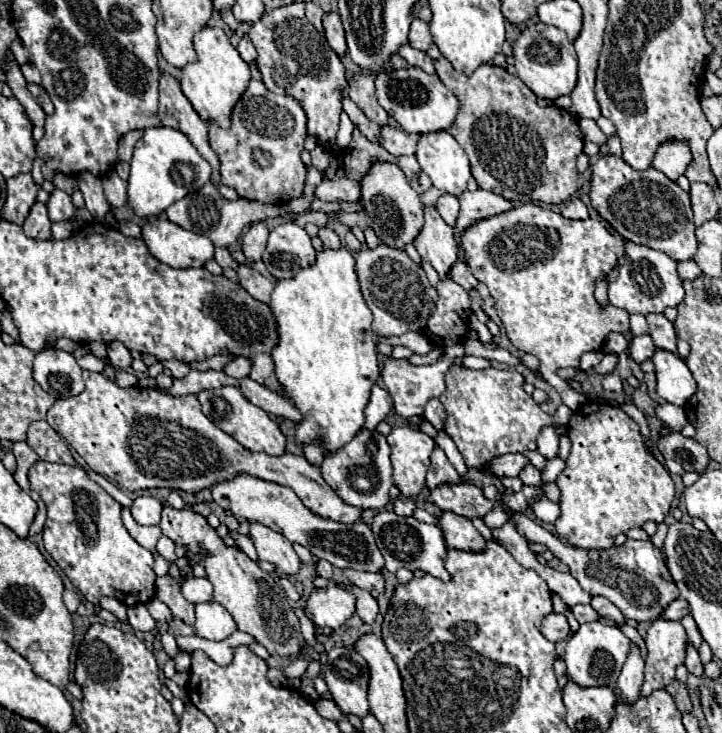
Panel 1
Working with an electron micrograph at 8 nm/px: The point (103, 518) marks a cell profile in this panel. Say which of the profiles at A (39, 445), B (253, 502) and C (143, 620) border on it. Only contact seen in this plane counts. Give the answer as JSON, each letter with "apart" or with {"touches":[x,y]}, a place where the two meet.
{"A":{"touches":[61,463]},"B":"apart","C":{"touches":[136,603]}}

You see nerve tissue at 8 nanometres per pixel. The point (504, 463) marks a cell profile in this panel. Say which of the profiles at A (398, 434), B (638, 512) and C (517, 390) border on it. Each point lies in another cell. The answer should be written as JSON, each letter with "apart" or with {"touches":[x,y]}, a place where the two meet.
{"A":"apart","B":"apart","C":{"touches":[500,455]}}

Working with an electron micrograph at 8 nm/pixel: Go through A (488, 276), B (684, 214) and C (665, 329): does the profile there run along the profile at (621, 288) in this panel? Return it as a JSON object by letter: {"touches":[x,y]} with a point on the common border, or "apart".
{"A":{"touches":[617,260]},"B":{"touches":[653,249]},"C":{"touches":[654,312]}}

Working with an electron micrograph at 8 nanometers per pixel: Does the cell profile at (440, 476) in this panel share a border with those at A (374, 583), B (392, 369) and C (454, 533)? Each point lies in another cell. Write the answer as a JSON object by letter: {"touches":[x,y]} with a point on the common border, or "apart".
{"A":"apart","B":"apart","C":"apart"}

